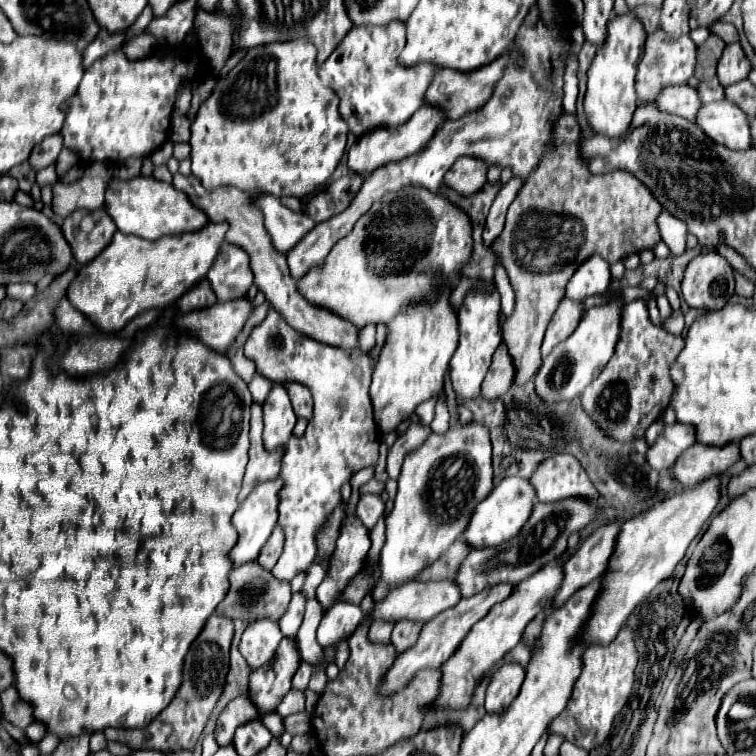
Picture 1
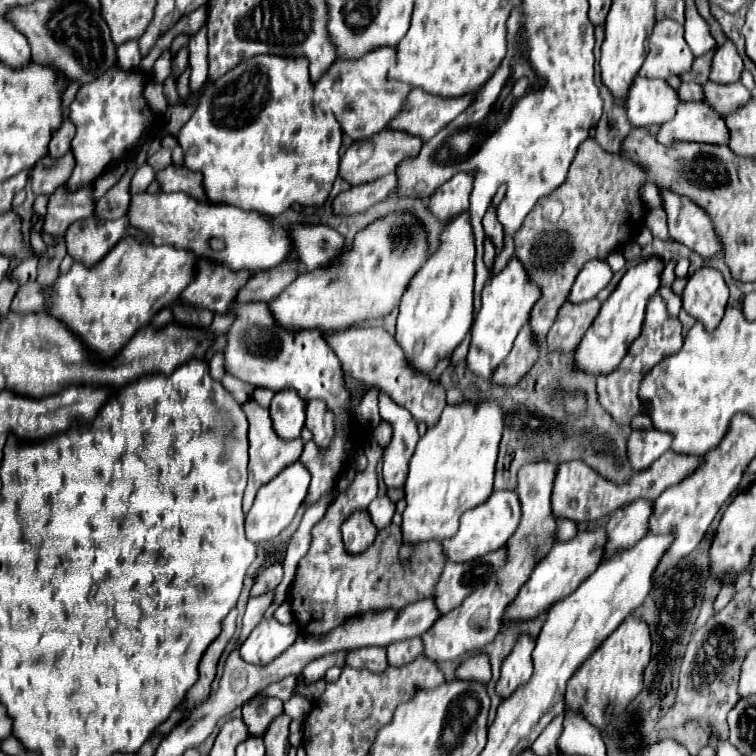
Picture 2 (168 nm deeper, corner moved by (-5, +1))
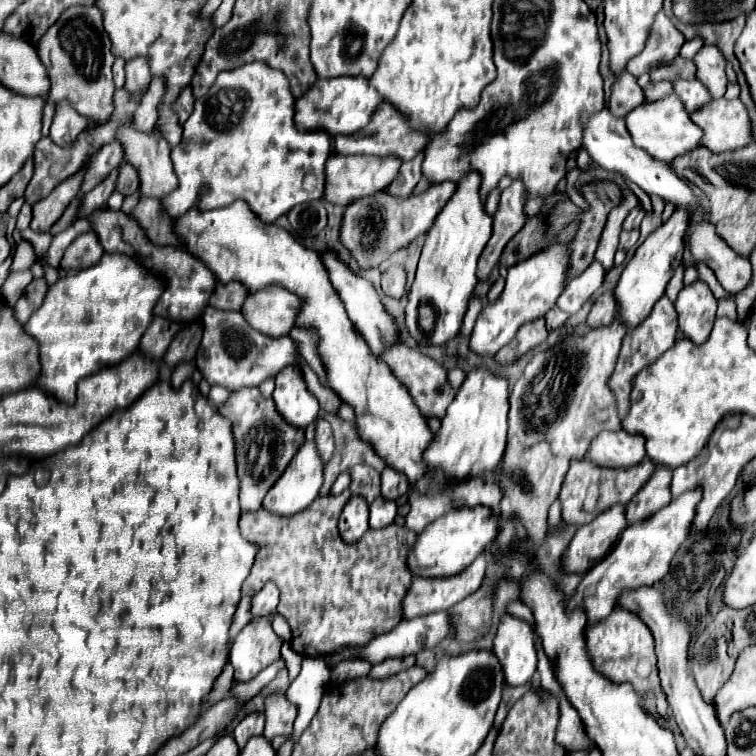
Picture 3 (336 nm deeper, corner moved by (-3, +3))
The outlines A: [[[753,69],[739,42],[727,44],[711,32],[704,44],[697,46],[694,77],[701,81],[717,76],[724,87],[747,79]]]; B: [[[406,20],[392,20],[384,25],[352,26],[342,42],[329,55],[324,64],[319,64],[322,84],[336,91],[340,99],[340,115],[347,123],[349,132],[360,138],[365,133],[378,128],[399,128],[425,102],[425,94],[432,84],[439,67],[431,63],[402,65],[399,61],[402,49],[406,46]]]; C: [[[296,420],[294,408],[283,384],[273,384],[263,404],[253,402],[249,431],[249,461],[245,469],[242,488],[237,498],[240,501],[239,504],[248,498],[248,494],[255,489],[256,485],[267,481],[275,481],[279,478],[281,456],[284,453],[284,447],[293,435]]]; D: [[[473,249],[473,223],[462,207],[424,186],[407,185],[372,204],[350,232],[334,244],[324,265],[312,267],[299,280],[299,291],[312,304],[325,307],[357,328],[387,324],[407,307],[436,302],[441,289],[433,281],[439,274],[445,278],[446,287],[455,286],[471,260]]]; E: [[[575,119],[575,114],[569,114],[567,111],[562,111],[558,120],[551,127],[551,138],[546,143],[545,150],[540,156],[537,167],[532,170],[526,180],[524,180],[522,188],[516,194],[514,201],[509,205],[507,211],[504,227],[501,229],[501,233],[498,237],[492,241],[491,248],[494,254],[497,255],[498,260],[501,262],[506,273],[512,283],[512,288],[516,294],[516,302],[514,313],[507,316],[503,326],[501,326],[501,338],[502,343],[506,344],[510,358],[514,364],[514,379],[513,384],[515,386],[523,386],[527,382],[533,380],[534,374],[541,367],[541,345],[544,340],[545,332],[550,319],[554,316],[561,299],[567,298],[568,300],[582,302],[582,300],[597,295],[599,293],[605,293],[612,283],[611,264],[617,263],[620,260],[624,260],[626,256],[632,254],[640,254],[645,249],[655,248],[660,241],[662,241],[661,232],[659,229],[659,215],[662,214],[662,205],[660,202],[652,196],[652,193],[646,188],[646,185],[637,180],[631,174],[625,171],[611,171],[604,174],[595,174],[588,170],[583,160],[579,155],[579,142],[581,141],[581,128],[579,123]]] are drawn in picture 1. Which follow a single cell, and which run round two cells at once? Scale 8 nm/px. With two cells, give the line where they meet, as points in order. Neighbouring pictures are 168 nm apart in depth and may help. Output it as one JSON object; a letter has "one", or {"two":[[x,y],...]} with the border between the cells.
{"A":{"two":[[727,44],[720,53],[716,63],[717,75]]},"B":"one","C":{"two":[[261,404],[262,432],[260,435],[262,444],[268,450],[283,447]]},"D":"one","E":{"two":[[610,264],[598,253],[588,256],[575,268],[568,278],[564,289],[565,297]]}}

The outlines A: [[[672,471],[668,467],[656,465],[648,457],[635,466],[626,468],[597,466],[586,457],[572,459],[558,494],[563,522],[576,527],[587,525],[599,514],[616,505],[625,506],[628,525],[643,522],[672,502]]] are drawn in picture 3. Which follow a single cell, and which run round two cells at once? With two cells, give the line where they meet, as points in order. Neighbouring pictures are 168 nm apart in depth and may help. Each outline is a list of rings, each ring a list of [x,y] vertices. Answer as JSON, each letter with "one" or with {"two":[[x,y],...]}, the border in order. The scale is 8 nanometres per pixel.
{"A":{"two":[[659,466],[642,486],[625,506]]}}

